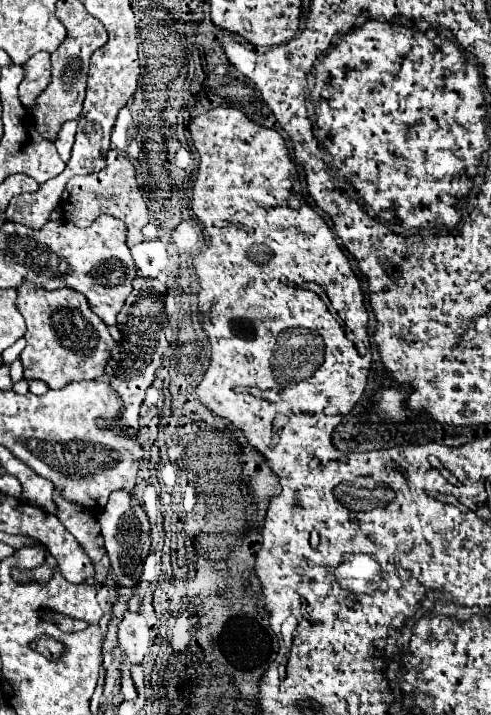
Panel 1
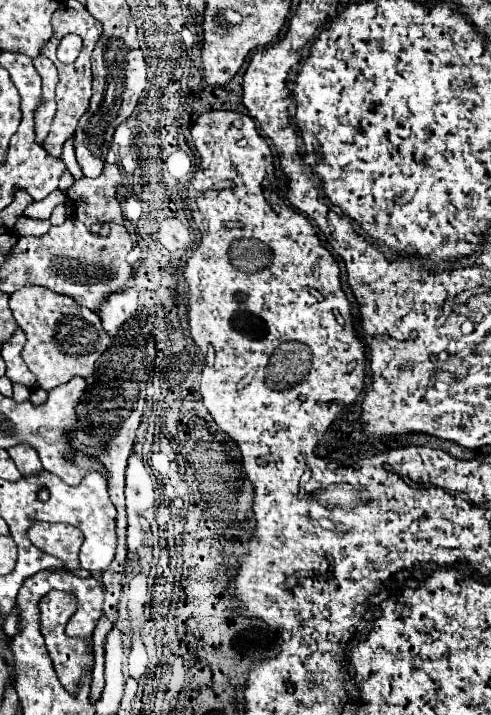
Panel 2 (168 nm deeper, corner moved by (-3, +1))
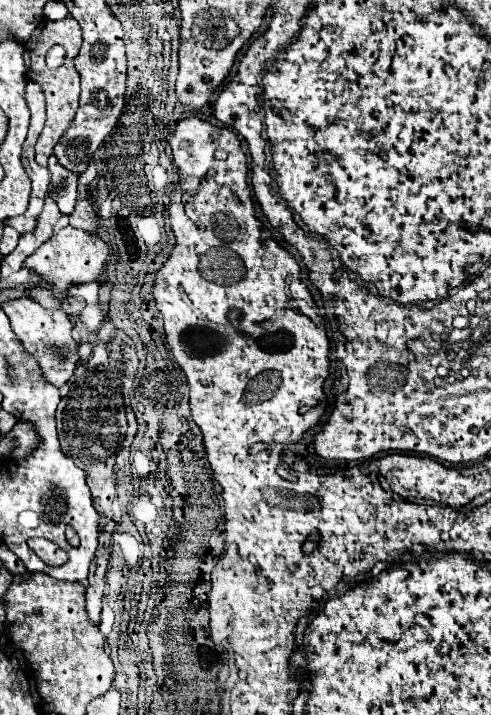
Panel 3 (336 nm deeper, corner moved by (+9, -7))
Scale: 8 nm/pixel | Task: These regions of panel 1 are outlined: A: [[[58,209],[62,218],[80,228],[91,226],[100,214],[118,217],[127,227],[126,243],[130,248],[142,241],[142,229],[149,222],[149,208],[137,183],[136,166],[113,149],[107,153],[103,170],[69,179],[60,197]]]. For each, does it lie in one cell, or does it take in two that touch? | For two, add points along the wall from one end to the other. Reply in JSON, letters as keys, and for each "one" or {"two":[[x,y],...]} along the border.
{"A":"one"}

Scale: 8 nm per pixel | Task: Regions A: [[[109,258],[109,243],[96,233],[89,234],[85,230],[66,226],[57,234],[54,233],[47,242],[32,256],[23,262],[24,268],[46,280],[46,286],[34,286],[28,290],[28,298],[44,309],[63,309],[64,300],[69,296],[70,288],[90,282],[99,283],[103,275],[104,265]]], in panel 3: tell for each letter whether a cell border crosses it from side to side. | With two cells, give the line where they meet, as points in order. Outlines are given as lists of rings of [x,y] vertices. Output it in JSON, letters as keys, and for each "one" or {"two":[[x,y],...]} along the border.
{"A":"one"}

